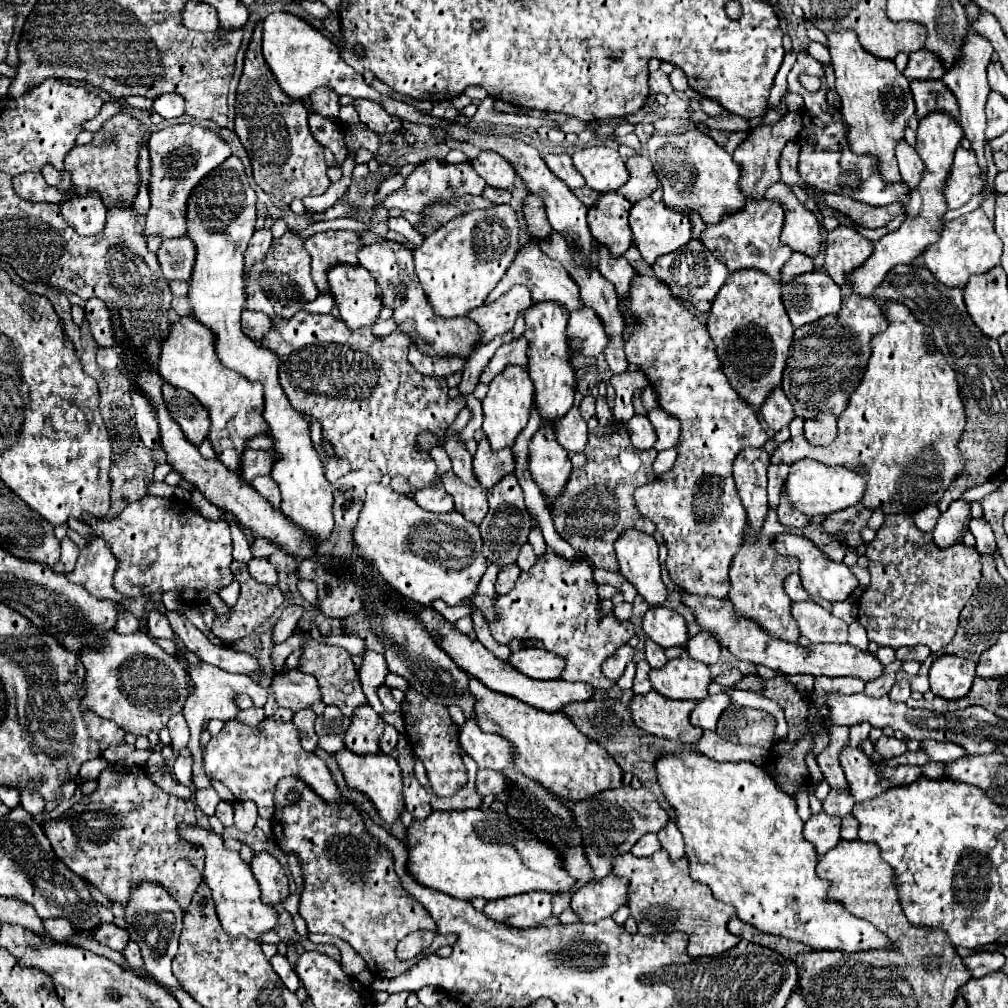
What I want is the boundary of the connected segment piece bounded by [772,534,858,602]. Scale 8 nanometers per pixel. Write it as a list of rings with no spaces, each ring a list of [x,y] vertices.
[[[778,534],[772,538],[772,548],[780,554],[788,554],[788,556],[796,556],[800,560],[800,578],[802,578],[802,586],[810,596],[820,596],[828,602],[842,602],[846,600],[856,588],[858,588],[858,578],[850,572],[850,568],[846,564],[836,564],[830,562],[828,558],[824,558],[824,554],[820,554],[820,550],[804,536],[796,536],[796,534]]]

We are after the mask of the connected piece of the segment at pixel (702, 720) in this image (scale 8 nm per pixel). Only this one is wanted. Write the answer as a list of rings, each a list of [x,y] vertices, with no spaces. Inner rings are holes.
[[[726,692],[708,696],[704,702],[698,702],[696,708],[690,714],[692,726],[698,726],[702,730],[716,730],[716,722],[724,708],[730,706],[730,698]]]

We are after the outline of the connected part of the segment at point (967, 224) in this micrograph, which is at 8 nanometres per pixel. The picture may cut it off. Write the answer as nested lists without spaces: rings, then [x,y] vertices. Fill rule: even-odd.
[[[974,210],[966,216],[946,222],[940,240],[928,246],[922,252],[922,258],[924,258],[924,266],[934,274],[938,282],[950,288],[964,288],[972,274],[984,274],[994,266],[998,266],[1000,254],[1002,254],[1002,246],[998,234],[994,232],[992,222],[984,218],[984,210]]]

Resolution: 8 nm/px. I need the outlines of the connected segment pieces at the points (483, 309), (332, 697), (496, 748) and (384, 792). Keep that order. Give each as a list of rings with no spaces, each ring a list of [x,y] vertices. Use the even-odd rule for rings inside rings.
[[[514,286],[504,296],[500,296],[492,304],[484,304],[468,318],[472,318],[482,330],[484,330],[484,342],[490,342],[496,336],[504,336],[512,330],[516,318],[520,312],[524,312],[528,306],[532,306],[532,298],[524,286]]]
[[[308,636],[302,644],[302,656],[300,656],[300,662],[298,662],[298,670],[314,676],[318,680],[318,686],[320,686],[320,692],[322,692],[320,700],[326,706],[328,704],[338,706],[344,716],[352,716],[352,710],[356,706],[366,704],[366,696],[362,692],[362,684],[360,684],[360,678],[354,670],[354,662],[352,662],[352,656],[350,656],[348,650],[344,650],[340,646],[322,644],[322,642]]]
[[[466,720],[466,724],[460,728],[460,744],[464,752],[478,764],[478,768],[492,768],[500,772],[502,768],[514,764],[512,746],[508,746],[504,738],[480,730],[476,720]]]
[[[340,750],[334,754],[336,762],[338,762],[338,768],[346,780],[346,786],[350,790],[356,790],[356,792],[362,792],[372,804],[374,808],[378,810],[380,818],[384,822],[394,822],[402,808],[404,808],[404,802],[402,802],[402,778],[400,778],[400,768],[398,768],[398,762],[396,758],[388,756],[388,754],[352,754],[350,750]]]

